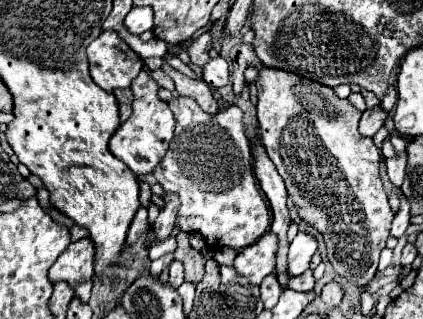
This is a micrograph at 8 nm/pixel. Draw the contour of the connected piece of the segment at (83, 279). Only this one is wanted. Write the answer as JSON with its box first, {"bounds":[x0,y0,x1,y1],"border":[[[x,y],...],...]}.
{"bounds":[48,237,94,303],"border":[[[88,237],[70,243],[50,267],[48,277],[52,283],[66,281],[68,285],[72,285],[74,293],[86,303],[90,299],[94,277],[94,243]]]}

